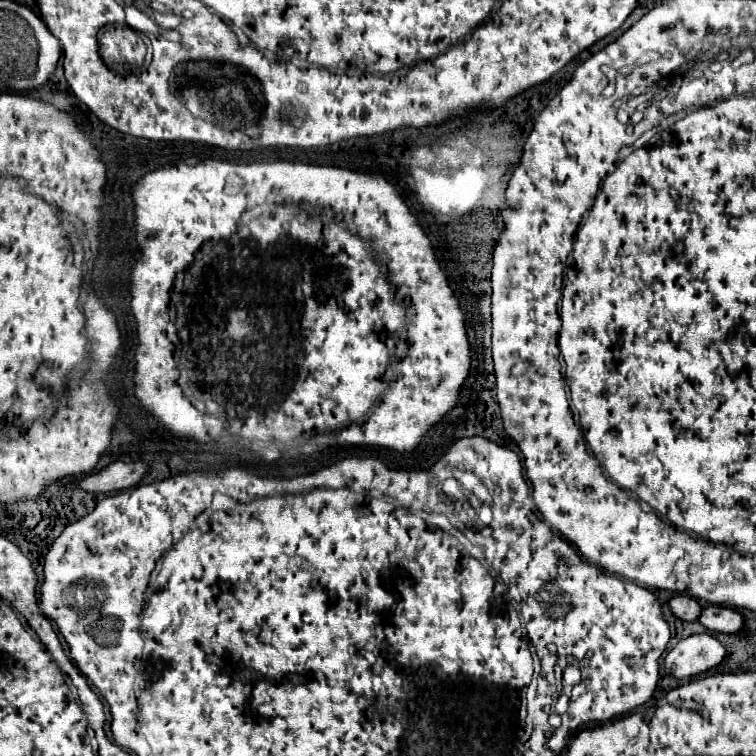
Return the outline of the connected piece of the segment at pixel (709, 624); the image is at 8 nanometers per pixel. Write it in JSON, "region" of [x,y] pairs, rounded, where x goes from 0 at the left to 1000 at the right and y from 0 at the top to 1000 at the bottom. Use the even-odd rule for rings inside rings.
{"region":[[[934,802],[926,815],[926,823],[939,836],[958,836],[958,839],[979,836],[987,825],[979,810],[974,810],[971,804],[958,804],[958,802]]]}

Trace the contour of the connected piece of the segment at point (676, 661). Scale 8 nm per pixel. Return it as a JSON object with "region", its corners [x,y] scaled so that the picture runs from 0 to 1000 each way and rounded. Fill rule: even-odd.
{"region":[[[915,839],[899,847],[881,868],[881,889],[894,897],[929,892],[960,870],[960,857],[942,839]]]}

